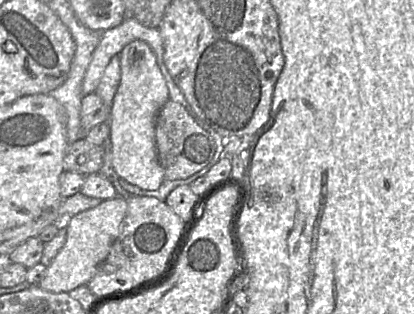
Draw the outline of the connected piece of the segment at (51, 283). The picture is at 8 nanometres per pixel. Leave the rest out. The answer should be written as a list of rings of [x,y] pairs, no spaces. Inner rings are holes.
[[[117,196],[104,200],[97,207],[83,211],[67,220],[65,244],[47,266],[44,277],[38,284],[39,287],[49,292],[68,293],[81,285],[87,285],[118,237],[126,211],[126,199]]]

